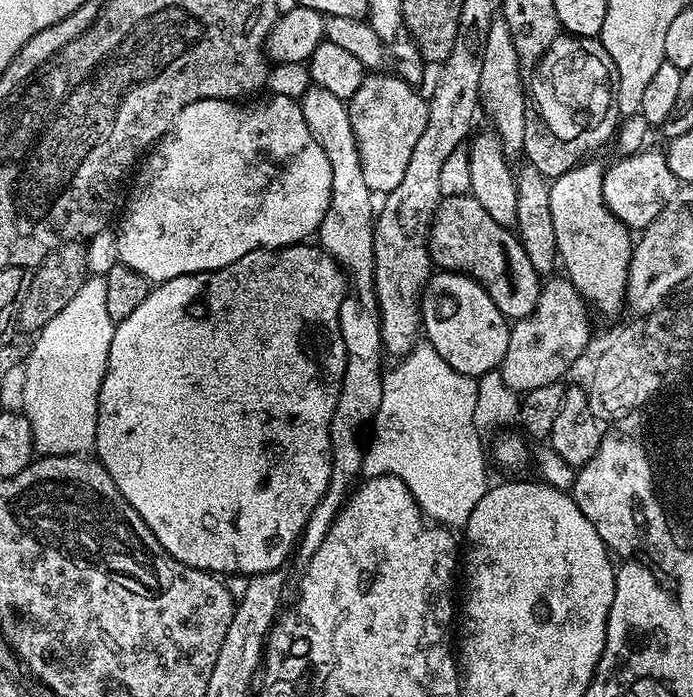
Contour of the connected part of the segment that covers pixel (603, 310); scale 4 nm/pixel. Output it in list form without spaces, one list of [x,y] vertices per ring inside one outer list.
[[[591,160],[577,164],[549,183],[550,216],[553,219],[557,257],[566,268],[567,279],[593,306],[597,317],[616,316],[625,307],[625,288],[634,240],[630,238],[631,229],[604,204],[602,182],[605,165]]]

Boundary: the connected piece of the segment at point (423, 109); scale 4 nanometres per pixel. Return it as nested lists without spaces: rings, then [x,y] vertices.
[[[380,74],[365,75],[362,86],[358,86],[351,100],[347,101],[347,108],[366,184],[373,194],[387,194],[402,182],[406,162],[410,162],[418,137],[422,130],[426,130],[428,102],[402,77],[376,75]]]

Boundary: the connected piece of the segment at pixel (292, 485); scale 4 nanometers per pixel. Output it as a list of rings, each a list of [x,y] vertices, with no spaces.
[[[301,242],[299,244],[290,244],[286,248],[259,248],[250,254],[242,254],[242,258],[238,258],[238,262],[230,262],[230,266],[222,266],[213,272],[195,272],[194,274],[186,274],[178,278],[161,280],[148,291],[142,302],[135,307],[134,312],[128,318],[113,327],[112,341],[110,342],[110,358],[106,366],[104,381],[100,387],[100,397],[98,398],[94,456],[95,459],[100,461],[102,467],[108,471],[110,478],[114,478],[114,486],[118,486],[122,498],[126,498],[126,502],[130,502],[130,506],[134,506],[134,510],[142,518],[142,522],[146,522],[146,526],[150,526],[154,538],[158,538],[158,542],[174,557],[178,564],[184,564],[188,568],[197,568],[203,572],[211,572],[213,574],[237,572],[242,578],[261,576],[265,572],[272,572],[285,567],[283,564],[284,559],[288,556],[288,551],[293,547],[292,552],[297,547],[296,539],[303,534],[304,527],[308,524],[308,519],[314,514],[317,515],[319,502],[323,495],[327,493],[328,483],[331,478],[331,420],[334,418],[335,408],[338,406],[339,392],[348,356],[339,326],[339,307],[344,304],[345,297],[346,273],[344,269],[322,247],[312,242]]]

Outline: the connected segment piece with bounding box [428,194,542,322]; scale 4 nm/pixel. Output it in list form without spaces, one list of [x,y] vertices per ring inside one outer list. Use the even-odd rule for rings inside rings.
[[[472,195],[446,196],[436,207],[436,215],[432,217],[432,226],[428,229],[428,252],[432,256],[432,263],[437,269],[450,272],[463,272],[479,281],[490,294],[498,310],[515,322],[526,318],[537,306],[542,283],[539,272],[534,270],[526,250],[519,237],[509,228],[502,227],[487,213],[485,204],[478,202]]]

